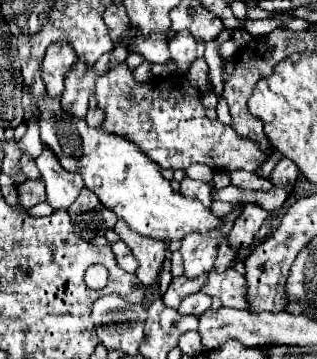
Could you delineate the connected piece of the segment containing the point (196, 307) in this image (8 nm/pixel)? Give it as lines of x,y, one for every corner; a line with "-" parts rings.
199,292
199,294
191,294
191,296
187,296
187,298
179,304
177,312
179,312
181,316
187,316
187,314
201,316
201,314
203,314
205,310
209,310
209,308
211,308
211,296

